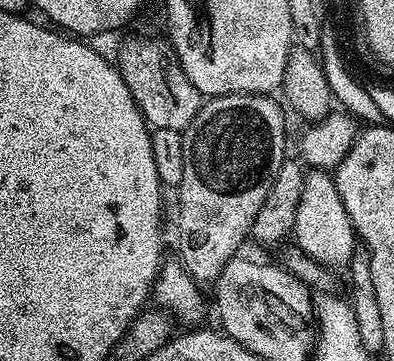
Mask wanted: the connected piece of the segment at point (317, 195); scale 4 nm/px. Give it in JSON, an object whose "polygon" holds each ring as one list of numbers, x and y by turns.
{"polygon":[[309,169,306,170,303,181,303,194,299,196,299,210,295,212,295,225,293,226,292,238,297,239,296,246,303,252,310,255,322,266,336,267,335,265,348,264,354,258,353,239,355,243,355,232,353,223,349,220,347,209,343,205,343,197,339,197,337,180,328,170]]}

